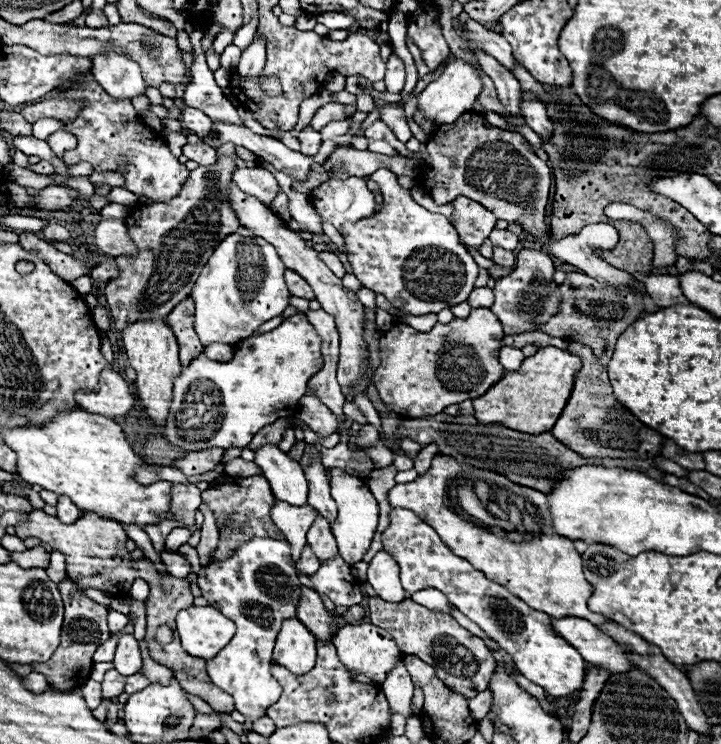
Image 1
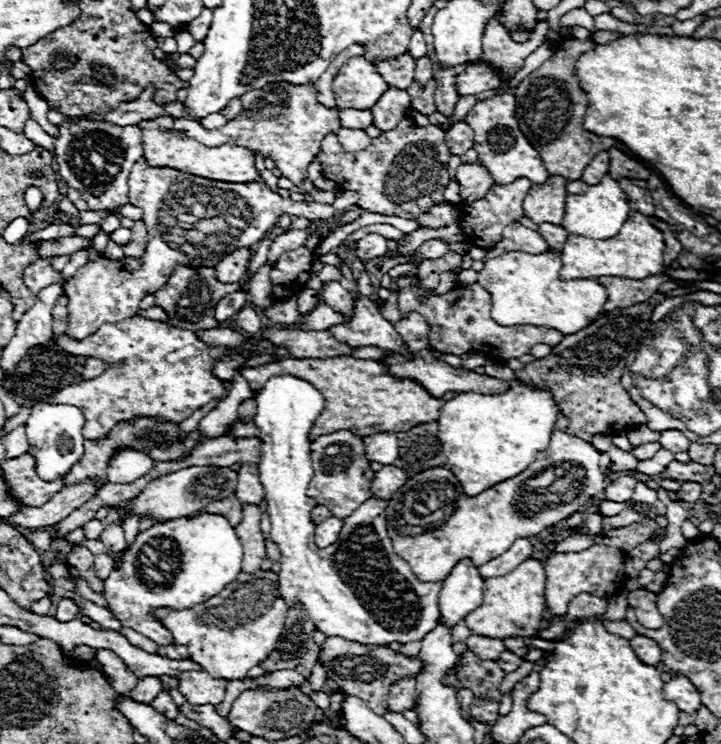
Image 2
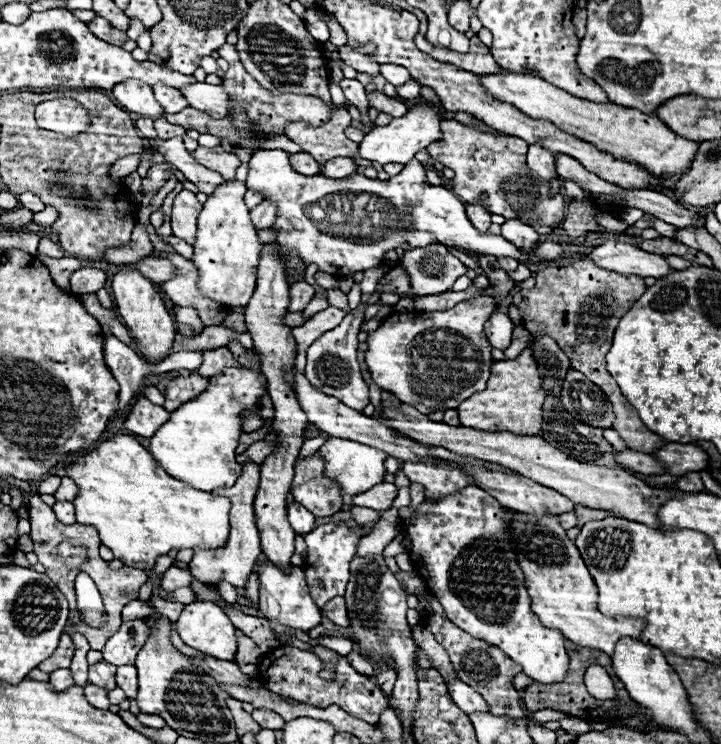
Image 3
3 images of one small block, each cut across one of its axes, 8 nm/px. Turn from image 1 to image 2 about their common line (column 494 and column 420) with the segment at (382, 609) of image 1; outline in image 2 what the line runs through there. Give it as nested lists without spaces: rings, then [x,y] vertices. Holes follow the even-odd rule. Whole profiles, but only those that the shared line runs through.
[[[326,638],[326,642],[320,646],[318,660],[326,666],[328,678],[332,682],[336,682],[340,686],[340,690],[364,700],[380,716],[382,716],[382,708],[386,706],[388,686],[402,676],[418,676],[420,668],[422,668],[422,662],[418,658],[410,660],[402,654],[392,652],[388,646],[368,648],[368,646],[362,646],[362,644],[344,640],[344,638]]]

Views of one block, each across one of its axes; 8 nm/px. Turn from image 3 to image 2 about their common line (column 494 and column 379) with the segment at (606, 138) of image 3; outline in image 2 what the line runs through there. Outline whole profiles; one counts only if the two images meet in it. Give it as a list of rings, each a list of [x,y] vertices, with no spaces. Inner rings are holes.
[[[362,56],[348,58],[340,68],[340,74],[332,82],[336,94],[336,106],[344,108],[372,108],[378,98],[388,90],[388,84],[376,72],[374,64],[368,64]]]

